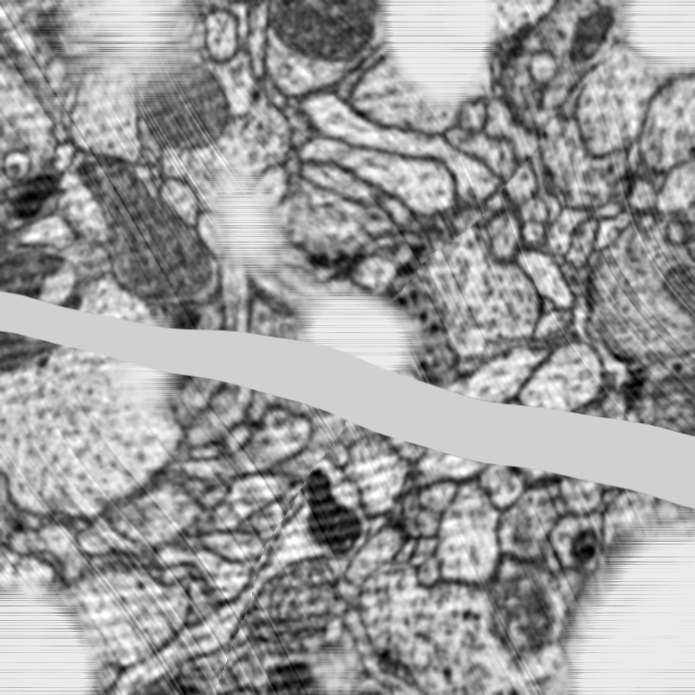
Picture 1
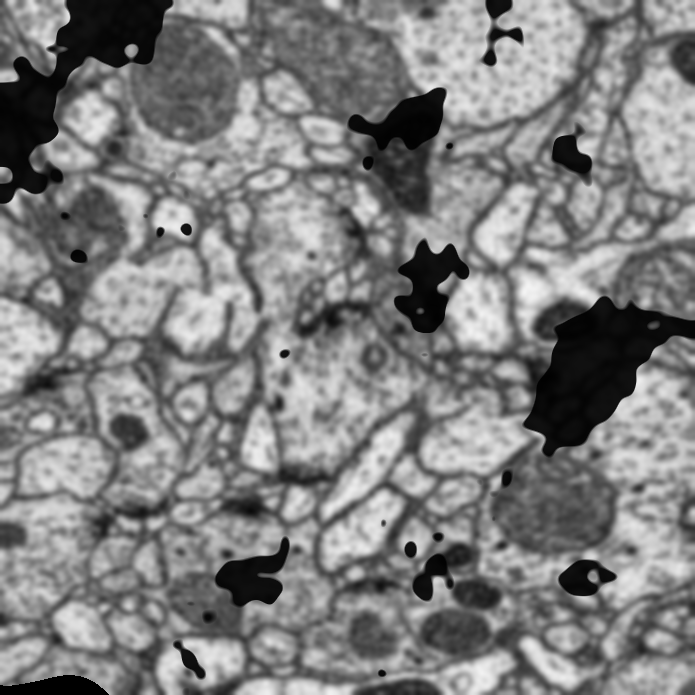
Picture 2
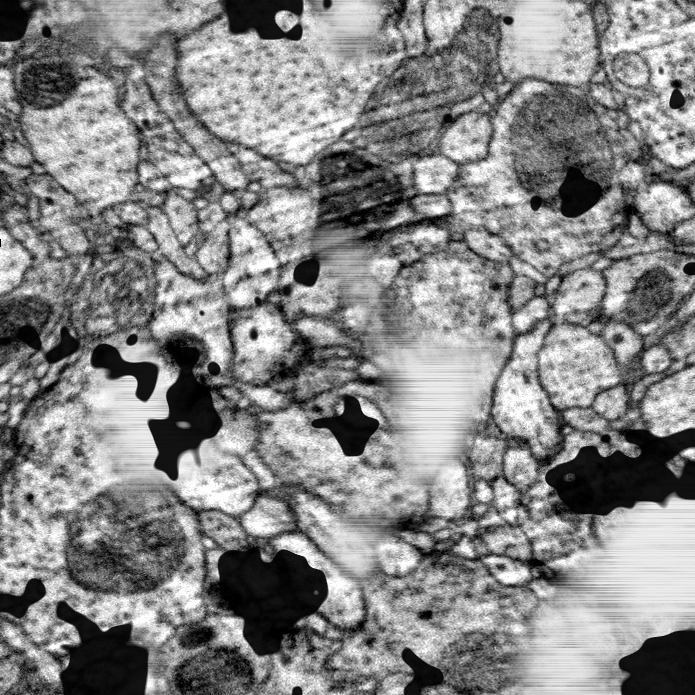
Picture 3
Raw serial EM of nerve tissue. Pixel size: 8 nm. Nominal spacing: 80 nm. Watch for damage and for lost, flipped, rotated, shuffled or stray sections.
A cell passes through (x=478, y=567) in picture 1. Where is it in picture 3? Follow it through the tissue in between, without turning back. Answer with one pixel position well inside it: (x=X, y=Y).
(x=205, y=479)

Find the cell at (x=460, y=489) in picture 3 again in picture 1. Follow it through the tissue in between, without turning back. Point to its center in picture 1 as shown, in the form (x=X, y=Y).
(x=546, y=276)

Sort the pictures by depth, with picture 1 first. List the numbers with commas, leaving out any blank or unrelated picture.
1, 2, 3

